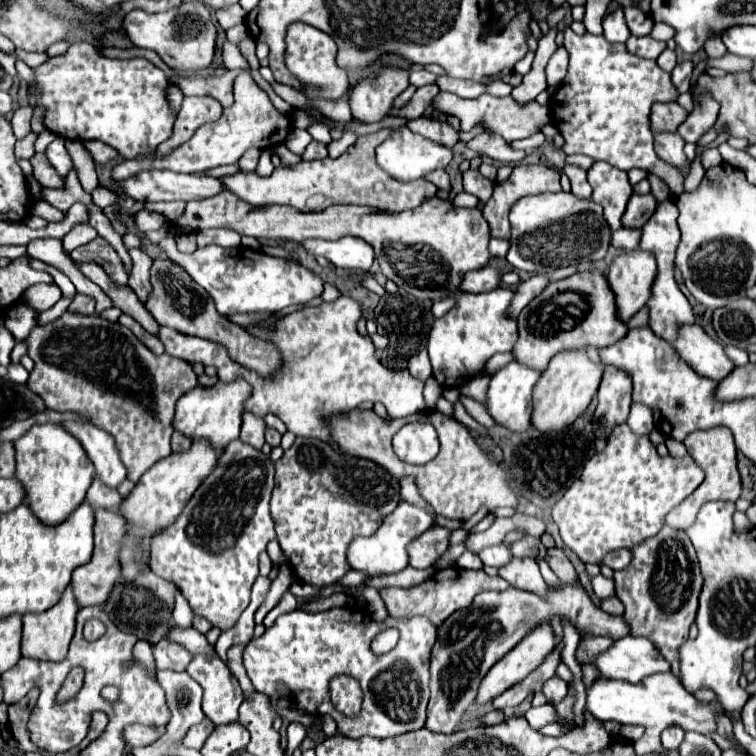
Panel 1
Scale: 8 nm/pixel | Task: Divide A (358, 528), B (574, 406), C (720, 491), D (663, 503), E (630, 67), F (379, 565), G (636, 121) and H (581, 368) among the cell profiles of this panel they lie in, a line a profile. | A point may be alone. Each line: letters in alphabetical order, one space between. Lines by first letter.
A
B H
C
D
E G
F

